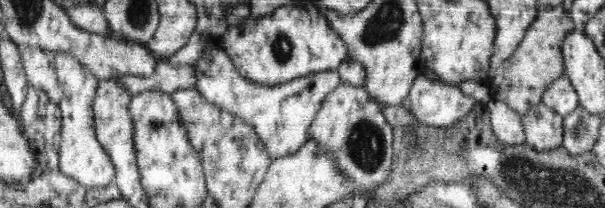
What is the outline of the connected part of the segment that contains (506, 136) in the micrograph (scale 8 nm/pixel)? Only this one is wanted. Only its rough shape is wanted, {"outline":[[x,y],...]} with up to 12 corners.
{"outline":[[490,100],[492,130],[500,142],[526,142],[522,115],[503,101]]}

